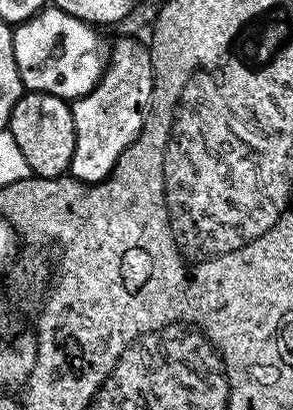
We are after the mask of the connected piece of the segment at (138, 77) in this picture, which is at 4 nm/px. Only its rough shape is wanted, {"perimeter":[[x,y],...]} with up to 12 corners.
{"perimeter":[[112,42],[105,74],[72,102],[69,173],[105,180],[139,135],[151,55]]}

